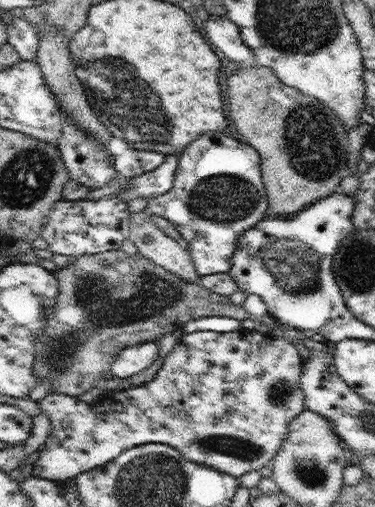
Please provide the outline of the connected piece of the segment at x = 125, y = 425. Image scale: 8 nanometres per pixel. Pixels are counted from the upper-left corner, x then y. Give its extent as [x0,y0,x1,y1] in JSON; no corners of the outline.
[32,328,306,482]

